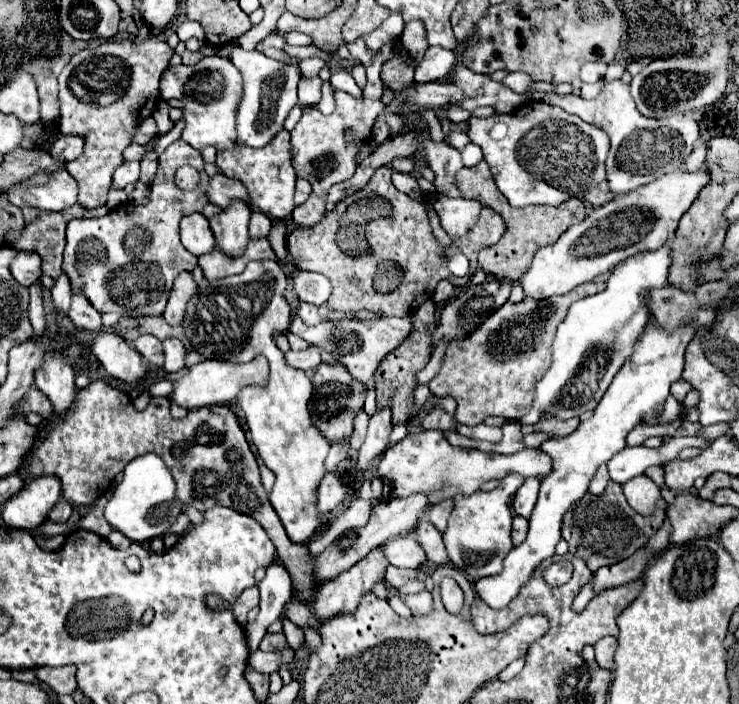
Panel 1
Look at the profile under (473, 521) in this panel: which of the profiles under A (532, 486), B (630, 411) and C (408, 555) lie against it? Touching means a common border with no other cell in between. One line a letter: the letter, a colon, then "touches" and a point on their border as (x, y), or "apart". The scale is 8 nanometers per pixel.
A: touches (519, 487)
B: touches (500, 572)
C: apart

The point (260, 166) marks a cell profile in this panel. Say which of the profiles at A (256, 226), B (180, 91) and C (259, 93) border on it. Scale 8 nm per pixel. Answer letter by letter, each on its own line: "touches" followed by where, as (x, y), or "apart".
A: touches (263, 212)
B: touches (227, 149)
C: touches (261, 147)

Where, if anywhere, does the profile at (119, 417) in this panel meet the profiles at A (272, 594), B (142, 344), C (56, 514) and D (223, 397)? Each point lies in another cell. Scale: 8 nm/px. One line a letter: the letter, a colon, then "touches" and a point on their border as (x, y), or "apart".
A: touches (287, 574)
B: apart
C: touches (70, 503)
D: touches (209, 405)

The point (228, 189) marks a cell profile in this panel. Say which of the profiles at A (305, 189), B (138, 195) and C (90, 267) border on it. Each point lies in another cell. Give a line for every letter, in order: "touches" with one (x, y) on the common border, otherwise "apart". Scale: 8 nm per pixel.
A: apart
B: apart
C: touches (206, 191)

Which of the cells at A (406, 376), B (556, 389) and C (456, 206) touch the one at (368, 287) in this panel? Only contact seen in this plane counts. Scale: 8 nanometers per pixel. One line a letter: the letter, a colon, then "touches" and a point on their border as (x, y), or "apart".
A: touches (420, 305)
B: apart
C: touches (472, 228)

